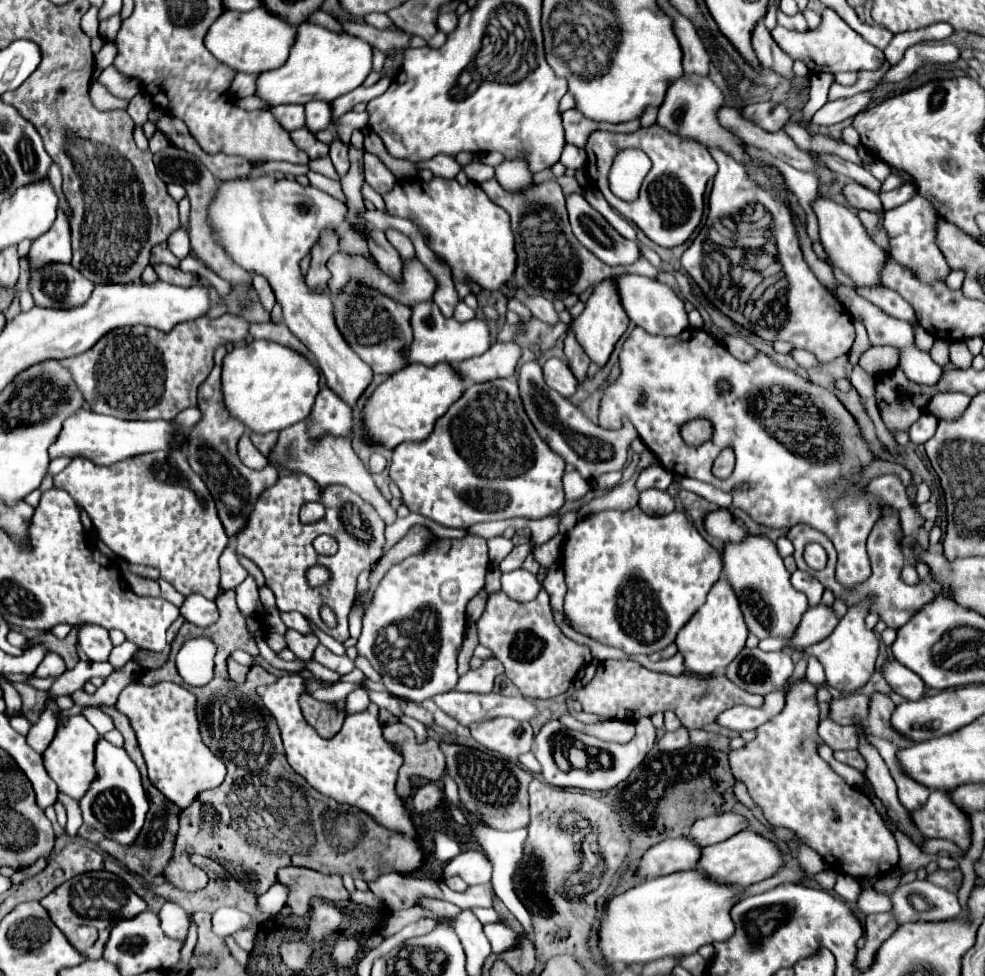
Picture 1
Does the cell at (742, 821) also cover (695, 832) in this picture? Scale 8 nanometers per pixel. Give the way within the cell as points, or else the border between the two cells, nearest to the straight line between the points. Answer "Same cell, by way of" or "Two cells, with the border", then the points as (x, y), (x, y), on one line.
Same cell, by way of (719, 833)

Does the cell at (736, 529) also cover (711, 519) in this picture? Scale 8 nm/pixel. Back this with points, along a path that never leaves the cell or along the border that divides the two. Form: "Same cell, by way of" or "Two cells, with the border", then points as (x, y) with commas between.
Same cell, by way of (724, 530)

